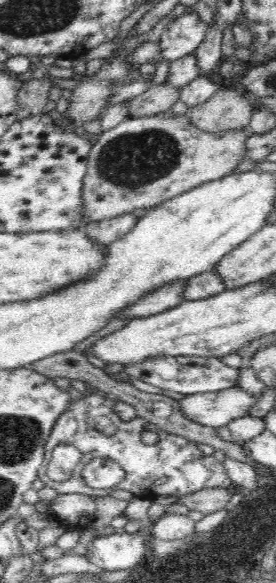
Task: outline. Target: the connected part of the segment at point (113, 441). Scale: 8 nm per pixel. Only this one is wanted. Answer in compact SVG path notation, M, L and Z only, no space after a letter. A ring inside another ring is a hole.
M93 393L83 398L71 400L69 408L57 418L47 442L43 444L44 461L39 471L38 485L54 488L59 493L81 492L92 497L109 496L115 488L129 490L133 496L147 498L153 501L157 496L174 494L181 497L203 489L225 488L233 489L232 480L229 478L223 463L213 456L206 456L199 450L196 443L184 436L171 434L165 430L157 430L157 427L147 419L135 416L129 421L122 420L113 411L113 400L105 394ZM101 418L111 419L117 428L113 434L104 434L98 428L97 422ZM144 430L157 430L159 441L156 444L144 444L141 441L141 433ZM58 444L73 444L81 451L79 467L75 468L72 477L58 483L47 477L47 465L51 460L51 452ZM93 458L108 458L118 462L126 472L126 477L118 486L104 489L91 489L82 477L82 467L87 466Z

